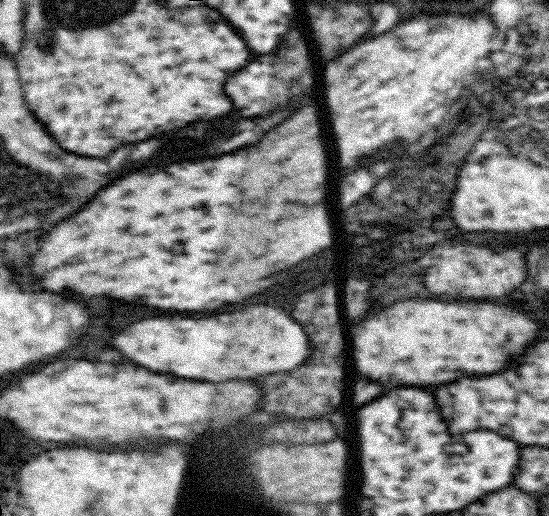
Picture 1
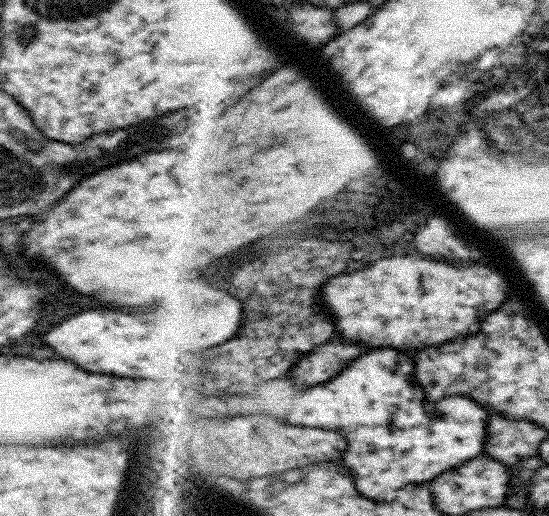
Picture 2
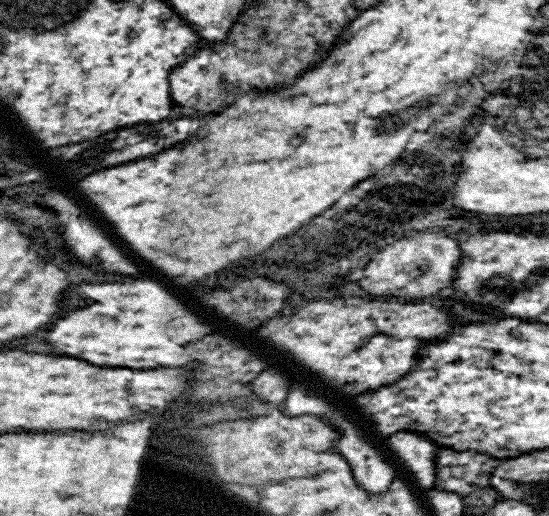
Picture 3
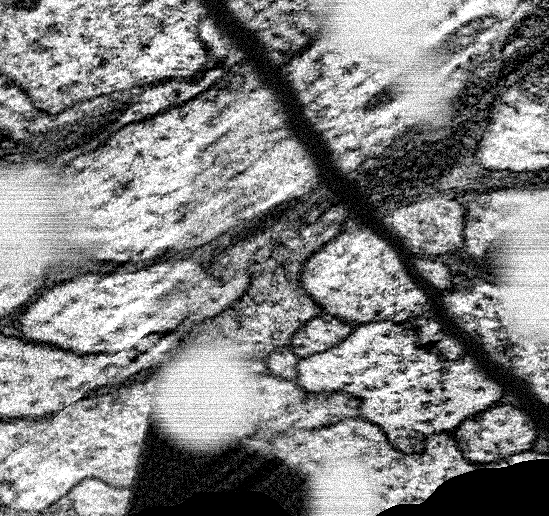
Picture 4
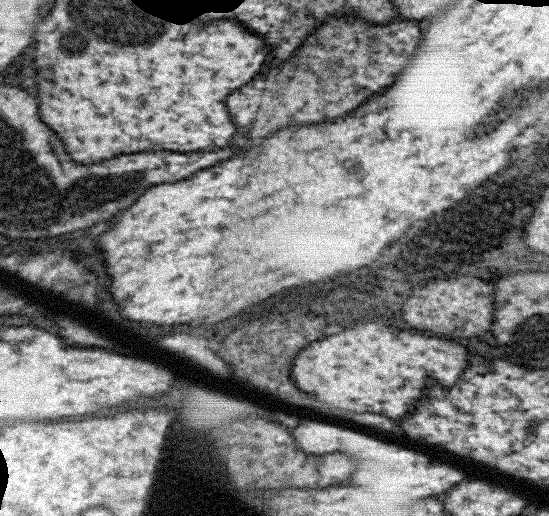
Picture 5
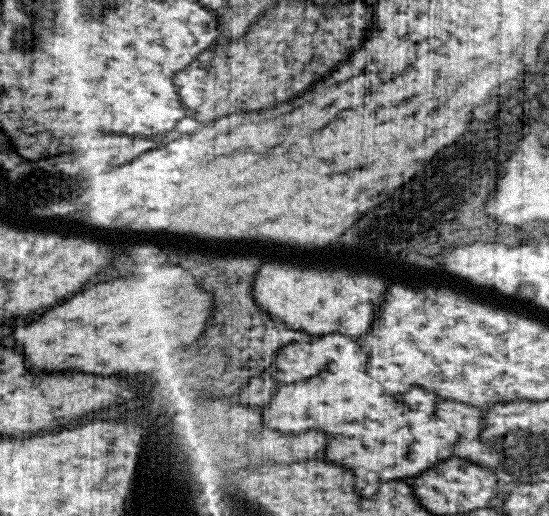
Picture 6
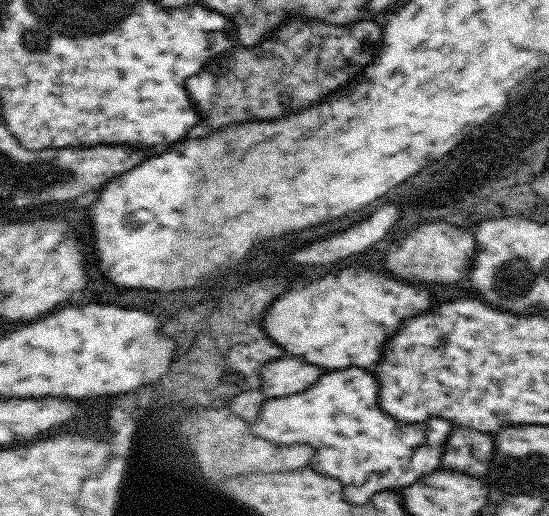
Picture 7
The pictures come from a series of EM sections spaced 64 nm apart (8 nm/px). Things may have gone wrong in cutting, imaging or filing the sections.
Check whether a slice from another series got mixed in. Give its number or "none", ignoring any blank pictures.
none

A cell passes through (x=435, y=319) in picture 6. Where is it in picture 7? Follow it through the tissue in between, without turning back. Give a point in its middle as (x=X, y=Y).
(x=449, y=365)

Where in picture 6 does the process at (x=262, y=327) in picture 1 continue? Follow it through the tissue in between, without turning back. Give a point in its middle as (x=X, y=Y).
(x=120, y=327)

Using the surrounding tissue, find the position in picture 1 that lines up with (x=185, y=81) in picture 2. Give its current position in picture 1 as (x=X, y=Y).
(x=204, y=96)

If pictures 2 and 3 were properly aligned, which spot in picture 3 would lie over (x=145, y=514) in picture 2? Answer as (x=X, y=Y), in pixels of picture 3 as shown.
(x=159, y=502)

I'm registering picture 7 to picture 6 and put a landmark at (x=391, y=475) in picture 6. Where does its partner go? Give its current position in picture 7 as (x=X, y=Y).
(x=385, y=485)

